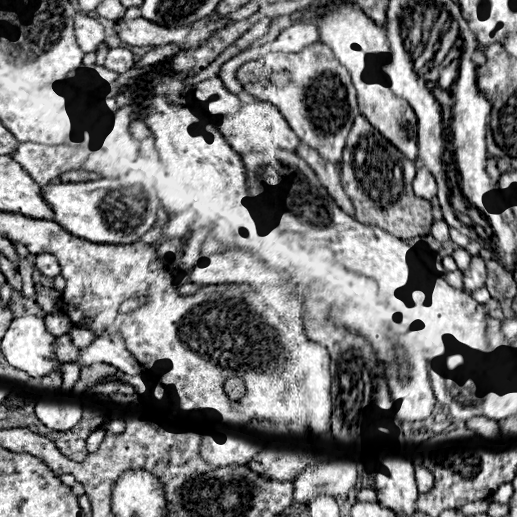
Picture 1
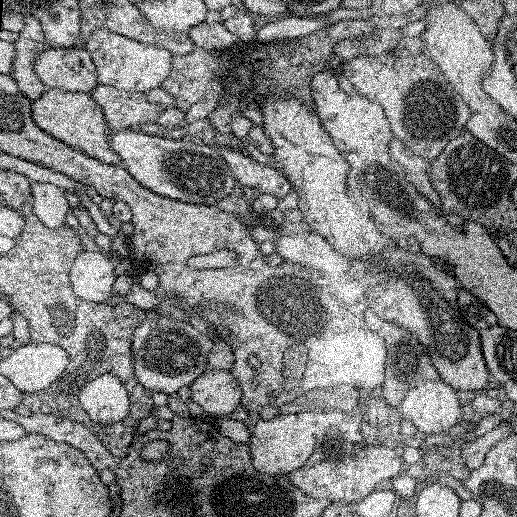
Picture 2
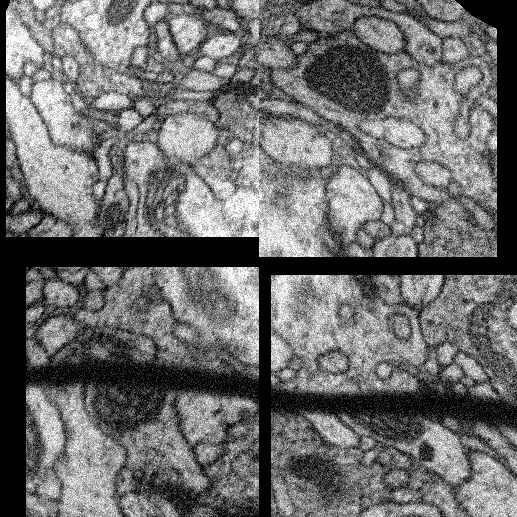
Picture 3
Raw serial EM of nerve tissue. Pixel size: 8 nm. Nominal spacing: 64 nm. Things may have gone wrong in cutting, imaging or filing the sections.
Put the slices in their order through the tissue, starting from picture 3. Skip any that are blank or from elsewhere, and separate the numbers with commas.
3, 2, 1

